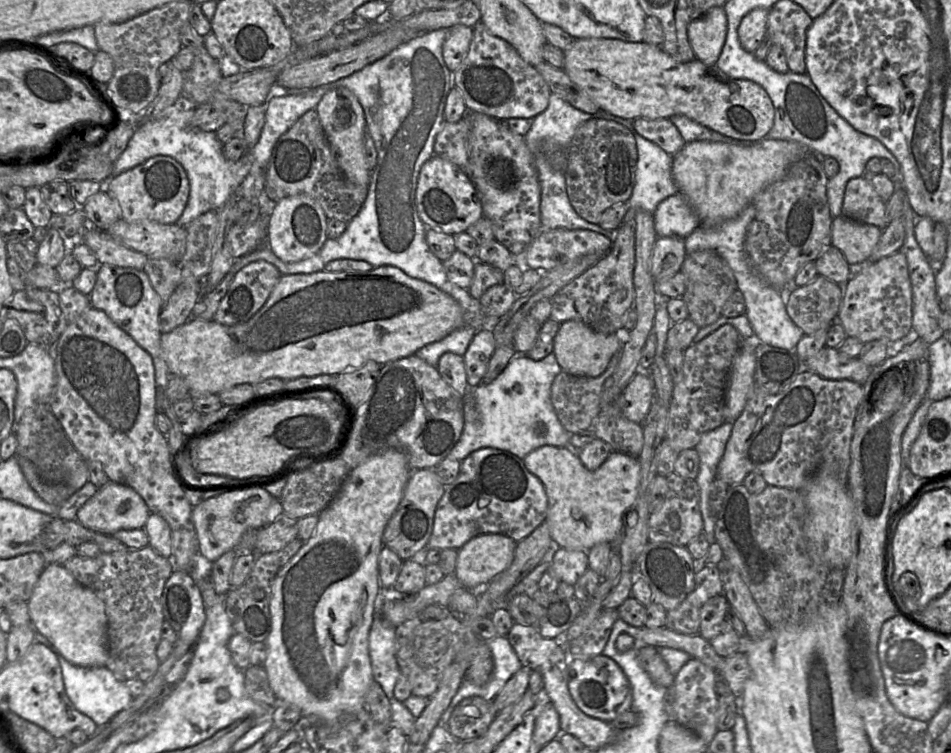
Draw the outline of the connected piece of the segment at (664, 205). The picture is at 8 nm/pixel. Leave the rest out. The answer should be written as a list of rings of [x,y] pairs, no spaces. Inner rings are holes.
[[[679,191],[658,205],[653,219],[658,237],[677,236],[685,239],[700,225],[695,209]]]

